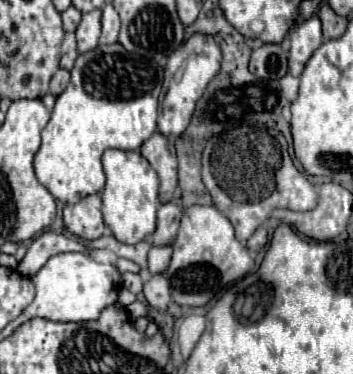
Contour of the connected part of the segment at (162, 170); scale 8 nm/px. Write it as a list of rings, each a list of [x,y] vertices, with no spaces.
[[[153,133],[143,145],[141,155],[149,161],[149,165],[159,175],[159,201],[165,203],[173,199],[177,189],[177,157],[173,141],[163,137],[161,133]]]

